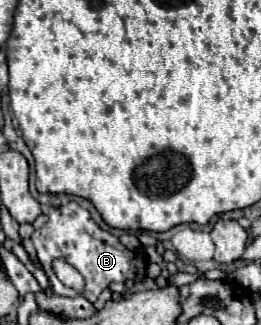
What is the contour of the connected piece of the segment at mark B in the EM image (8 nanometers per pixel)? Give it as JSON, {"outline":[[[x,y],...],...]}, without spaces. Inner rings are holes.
{"outline":[[[67,202],[61,206],[51,206],[47,210],[47,222],[43,224],[43,228],[35,230],[31,236],[31,242],[35,244],[37,250],[37,258],[43,264],[43,270],[53,286],[53,292],[59,296],[75,296],[77,292],[67,288],[65,284],[59,282],[59,278],[55,278],[53,266],[51,262],[61,258],[67,264],[71,264],[73,268],[77,268],[81,272],[81,276],[85,278],[85,290],[83,296],[89,302],[95,302],[99,298],[99,294],[111,284],[111,282],[125,282],[125,280],[143,280],[147,274],[147,262],[143,258],[141,252],[133,252],[127,250],[111,232],[101,230],[91,214],[81,208],[77,202]]]}

